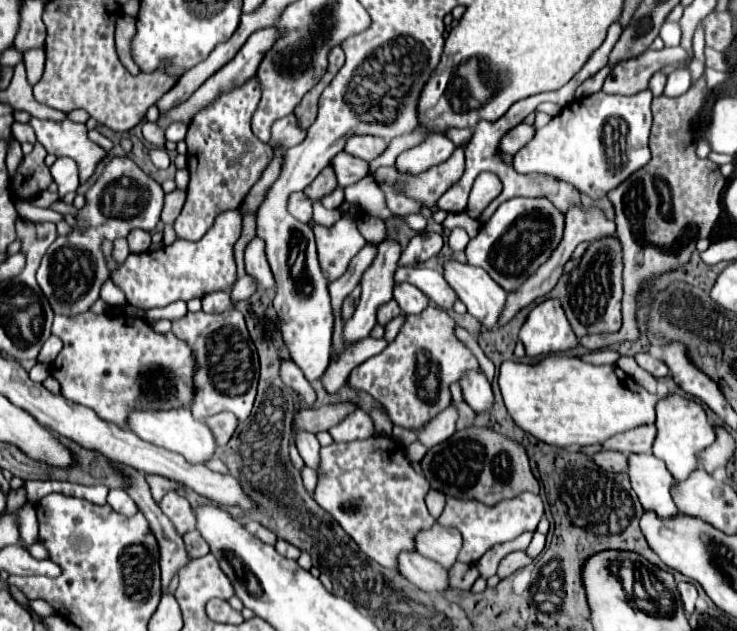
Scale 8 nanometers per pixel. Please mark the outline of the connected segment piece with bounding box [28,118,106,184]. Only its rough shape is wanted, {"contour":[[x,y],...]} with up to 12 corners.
{"contour":[[30,118],[48,154],[78,164],[82,184],[106,154],[84,124]]}

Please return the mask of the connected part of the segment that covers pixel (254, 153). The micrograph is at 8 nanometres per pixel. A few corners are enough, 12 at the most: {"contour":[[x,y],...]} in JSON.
{"contour":[[260,86],[222,94],[186,134],[174,222],[200,240],[236,210],[274,150],[250,128]]}

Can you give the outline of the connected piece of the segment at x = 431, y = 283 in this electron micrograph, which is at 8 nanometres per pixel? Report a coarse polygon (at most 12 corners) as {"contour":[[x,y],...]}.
{"contour":[[398,268],[394,282],[418,286],[436,306],[452,310],[454,290],[442,272]]}

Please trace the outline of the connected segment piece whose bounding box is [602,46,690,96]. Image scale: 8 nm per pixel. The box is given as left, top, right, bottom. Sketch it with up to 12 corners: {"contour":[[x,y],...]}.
{"contour":[[682,46],[646,50],[620,62],[606,94],[632,96],[668,64],[690,62]]}

